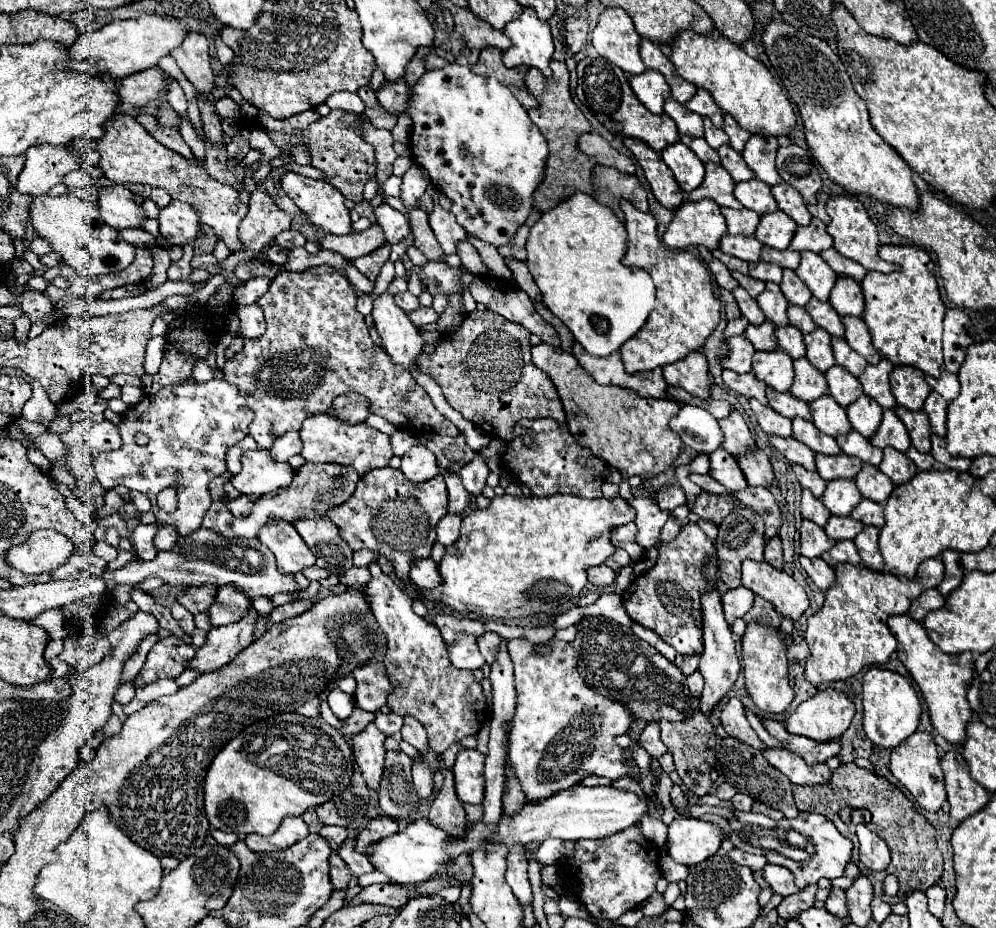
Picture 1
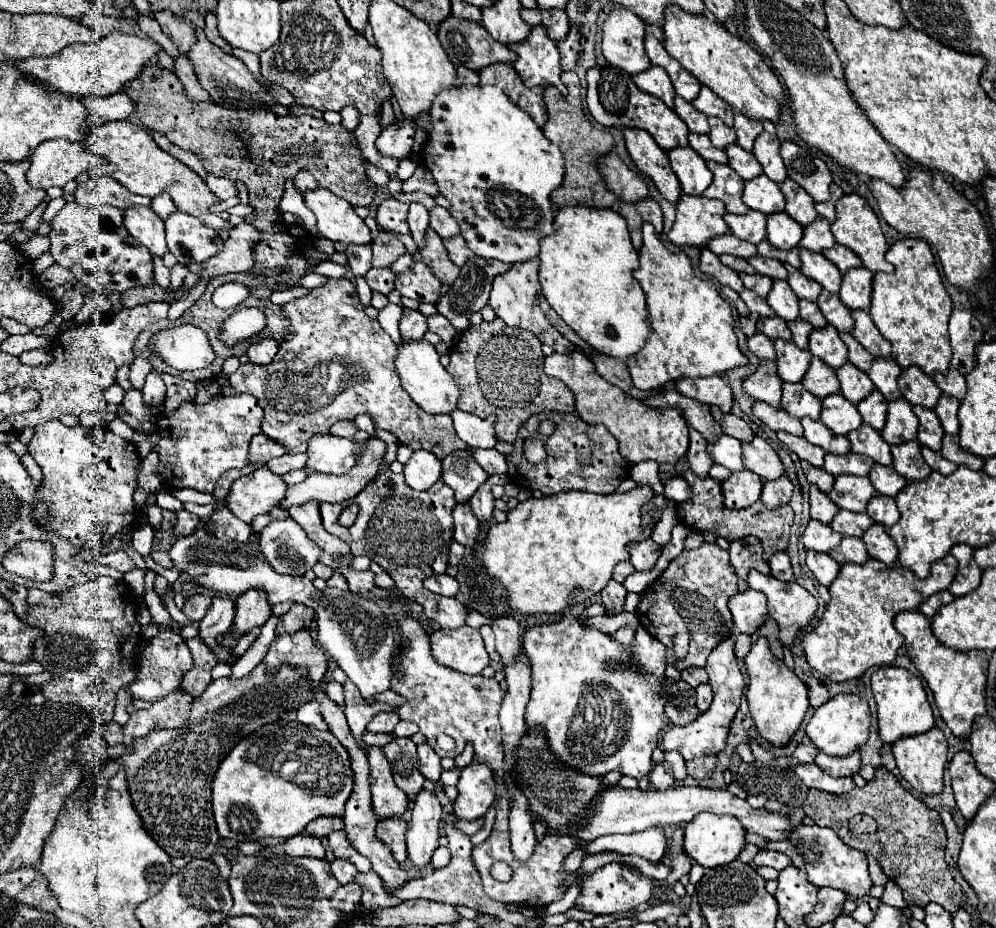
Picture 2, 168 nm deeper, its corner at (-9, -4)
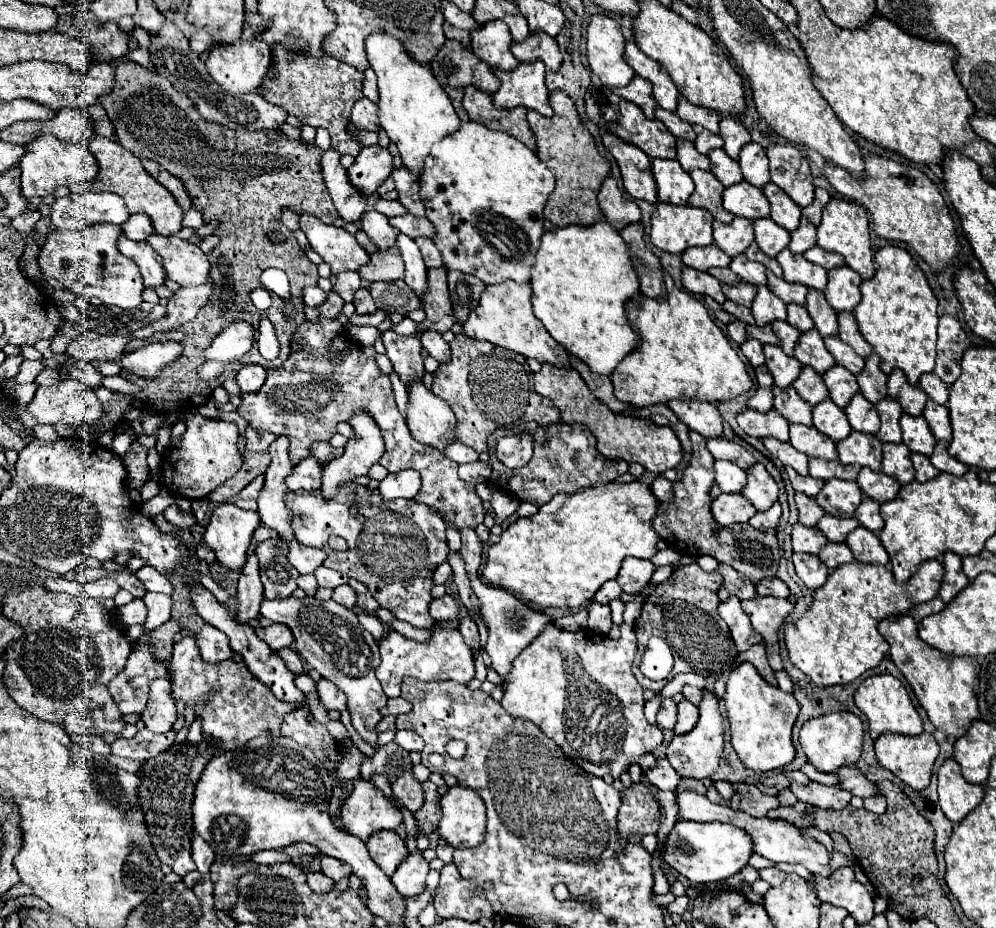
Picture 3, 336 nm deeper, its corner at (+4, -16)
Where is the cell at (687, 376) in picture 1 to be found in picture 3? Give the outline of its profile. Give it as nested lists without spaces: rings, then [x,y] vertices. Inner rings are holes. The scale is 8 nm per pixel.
[[[670,400],[668,408],[690,428],[700,432],[704,438],[722,436],[722,416],[716,404],[702,400]]]

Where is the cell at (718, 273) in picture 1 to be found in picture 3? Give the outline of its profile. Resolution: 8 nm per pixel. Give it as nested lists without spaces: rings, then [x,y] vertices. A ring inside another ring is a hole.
[[[684,266],[682,268],[682,286],[692,294],[708,294],[718,304],[724,304],[726,300],[726,296],[720,290],[720,282],[714,276],[708,276],[708,272],[700,272],[700,270]]]

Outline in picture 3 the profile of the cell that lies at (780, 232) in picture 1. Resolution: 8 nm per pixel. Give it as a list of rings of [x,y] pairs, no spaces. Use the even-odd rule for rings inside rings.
[[[770,218],[754,220],[754,234],[760,250],[772,258],[778,256],[778,252],[782,252],[790,244],[790,234]]]

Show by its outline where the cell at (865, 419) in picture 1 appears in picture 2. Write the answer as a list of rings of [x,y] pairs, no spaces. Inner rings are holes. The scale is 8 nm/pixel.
[[[873,390],[867,398],[863,398],[859,404],[859,414],[863,416],[863,422],[877,428],[877,430],[883,430],[885,426],[885,418],[887,418],[887,400],[881,396],[879,390]]]

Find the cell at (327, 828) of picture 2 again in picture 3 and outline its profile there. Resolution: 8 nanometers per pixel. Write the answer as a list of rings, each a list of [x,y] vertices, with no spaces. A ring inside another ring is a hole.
[[[300,842],[300,844],[286,846],[284,852],[286,852],[290,858],[294,858],[294,856],[300,858],[300,856],[316,856],[320,850],[318,850],[316,846],[312,846],[312,844],[304,844],[304,842]]]

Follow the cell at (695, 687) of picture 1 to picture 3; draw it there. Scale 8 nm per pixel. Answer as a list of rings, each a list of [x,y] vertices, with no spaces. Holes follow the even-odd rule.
[[[680,700],[678,702],[678,722],[676,722],[674,732],[686,734],[696,726],[696,722],[698,722],[698,706],[694,706],[688,700]]]

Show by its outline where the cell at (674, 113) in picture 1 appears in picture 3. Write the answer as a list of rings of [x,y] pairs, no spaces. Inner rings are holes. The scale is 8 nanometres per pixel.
[[[656,108],[656,118],[658,118],[676,138],[684,138],[684,140],[690,140],[690,142],[696,140],[696,134],[694,134],[694,130],[692,130],[692,124],[680,120],[674,112]]]

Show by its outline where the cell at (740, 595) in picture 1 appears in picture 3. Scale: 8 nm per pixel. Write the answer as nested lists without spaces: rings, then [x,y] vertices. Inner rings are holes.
[[[730,596],[726,602],[722,602],[718,606],[718,614],[728,624],[730,634],[732,634],[732,640],[734,640],[734,644],[736,644],[736,648],[740,652],[742,650],[748,650],[752,644],[760,644],[762,642],[762,636],[750,624],[750,618],[742,610],[740,600],[736,596]]]

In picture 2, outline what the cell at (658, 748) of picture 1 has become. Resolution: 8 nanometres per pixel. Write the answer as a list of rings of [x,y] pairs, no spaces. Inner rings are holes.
[[[733,638],[723,640],[711,652],[705,670],[709,674],[709,684],[713,688],[713,702],[711,702],[709,710],[699,714],[689,726],[669,726],[663,734],[663,740],[661,740],[663,750],[677,750],[685,760],[703,758],[703,756],[717,756],[719,752],[723,752],[723,748],[727,744],[729,726],[735,718],[735,712],[739,710],[739,702],[743,696],[743,688],[745,688],[745,680],[743,680],[743,674],[739,670],[739,664],[737,664],[737,658],[733,652]]]

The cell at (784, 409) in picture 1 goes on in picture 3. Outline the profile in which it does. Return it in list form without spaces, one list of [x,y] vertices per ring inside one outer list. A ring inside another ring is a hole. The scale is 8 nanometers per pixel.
[[[792,386],[788,388],[772,388],[774,392],[774,410],[784,416],[790,424],[804,424],[812,426],[812,408],[806,404]]]

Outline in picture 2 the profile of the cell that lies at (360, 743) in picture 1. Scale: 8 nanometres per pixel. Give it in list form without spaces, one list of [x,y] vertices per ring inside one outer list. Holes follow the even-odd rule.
[[[371,746],[367,750],[367,760],[371,768],[371,806],[375,816],[403,816],[409,808],[409,798],[397,788],[389,762],[381,752],[381,746]]]

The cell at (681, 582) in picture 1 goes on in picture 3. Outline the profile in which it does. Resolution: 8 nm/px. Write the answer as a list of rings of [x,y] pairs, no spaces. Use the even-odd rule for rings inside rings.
[[[696,562],[680,566],[672,572],[672,576],[662,582],[644,602],[642,606],[642,614],[634,624],[634,632],[638,636],[638,656],[642,660],[648,640],[652,636],[660,636],[664,638],[670,648],[676,654],[676,670],[672,670],[670,678],[654,682],[648,680],[636,666],[634,676],[640,680],[642,688],[650,688],[660,692],[676,674],[680,672],[698,672],[698,674],[718,674],[722,672],[726,666],[732,666],[738,650],[730,638],[728,626],[726,622],[718,616],[716,608],[720,604],[718,600],[718,590],[722,588],[724,578],[720,576],[720,572],[704,572]],[[732,656],[732,660],[730,660]]]

